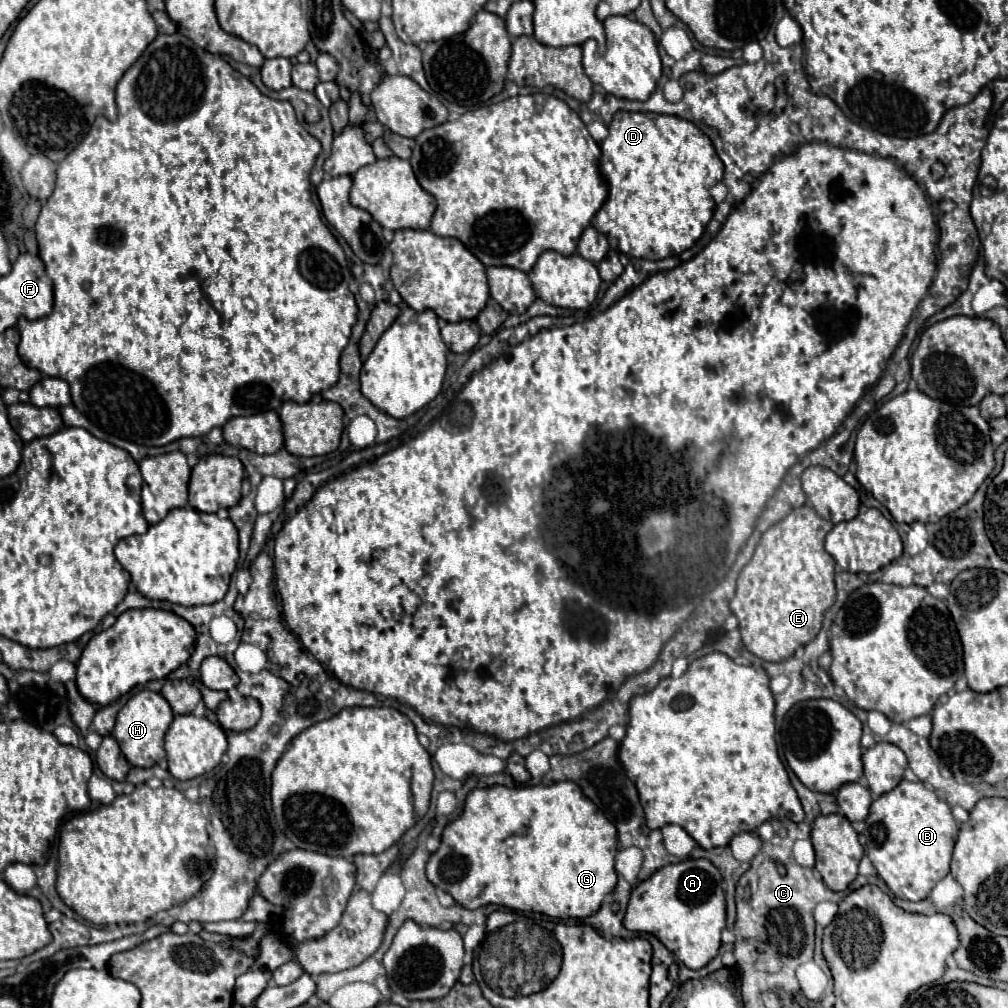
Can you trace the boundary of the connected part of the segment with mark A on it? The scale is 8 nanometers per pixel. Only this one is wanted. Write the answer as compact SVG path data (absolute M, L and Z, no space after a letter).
M686 859L674 865L666 865L664 869L658 869L652 877L644 879L632 889L622 923L630 931L656 935L662 941L662 945L676 957L676 961L684 963L688 969L700 969L718 955L720 933L726 927L726 901L720 885L722 875L708 859Z

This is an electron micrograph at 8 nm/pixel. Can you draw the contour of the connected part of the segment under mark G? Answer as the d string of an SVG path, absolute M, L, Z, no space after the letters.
M558 781L552 785L522 785L514 789L492 785L468 793L462 813L444 827L442 843L426 865L426 877L434 887L450 893L454 901L466 909L494 903L514 911L544 913L556 919L582 919L594 915L602 899L614 891L614 855L616 827L584 797L576 783Z

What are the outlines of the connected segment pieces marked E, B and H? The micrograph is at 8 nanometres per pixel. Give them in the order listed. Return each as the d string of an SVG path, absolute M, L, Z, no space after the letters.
M810 505L792 509L782 521L772 525L760 539L752 559L738 575L736 595L730 601L732 613L740 621L740 635L750 653L764 661L782 661L794 655L802 645L808 645L820 631L824 611L834 603L834 559L824 549L824 537L834 525L822 519Z
M902 779L892 791L872 801L866 819L866 855L876 867L880 879L890 887L898 899L922 901L930 895L932 887L950 873L950 857L958 825L944 799L924 783Z
M142 689L128 699L128 703L118 711L112 735L116 737L120 749L122 749L124 757L128 757L130 765L152 767L166 757L164 735L166 735L172 719L174 719L172 707L168 705L168 701L160 693L154 693L150 689Z

